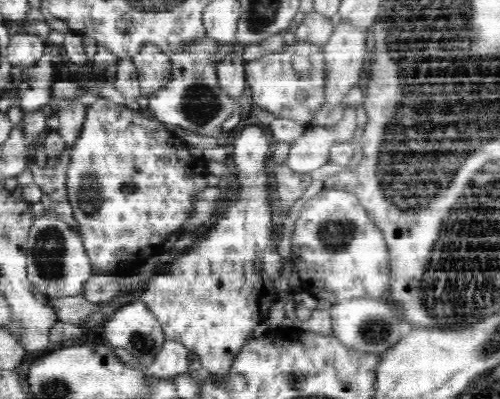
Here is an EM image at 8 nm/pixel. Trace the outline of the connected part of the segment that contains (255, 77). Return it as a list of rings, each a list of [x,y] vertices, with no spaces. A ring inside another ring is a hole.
[[[291,40],[288,45],[275,53],[264,53],[261,59],[247,61],[244,65],[246,81],[252,91],[252,98],[255,105],[266,109],[279,119],[295,119],[306,125],[312,125],[313,113],[321,109],[325,102],[326,74],[325,54],[323,48],[309,42]],[[293,57],[307,57],[311,67],[307,73],[298,73],[293,68]],[[305,91],[305,99],[299,101],[297,93]]]

